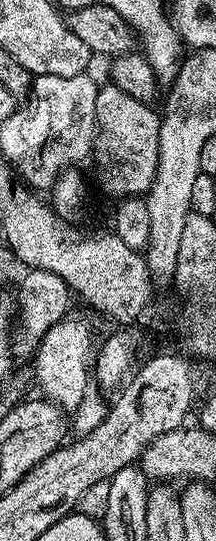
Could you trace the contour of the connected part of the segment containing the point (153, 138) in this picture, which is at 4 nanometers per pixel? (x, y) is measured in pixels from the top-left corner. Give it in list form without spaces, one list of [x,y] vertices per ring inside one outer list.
[[[109,83],[99,88],[92,162],[98,185],[108,196],[113,199],[136,197],[150,190],[156,175],[161,126],[161,116],[151,106],[140,103],[140,99],[132,99],[132,95]]]

